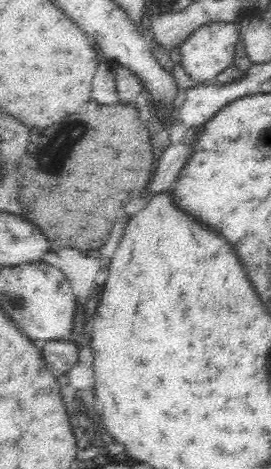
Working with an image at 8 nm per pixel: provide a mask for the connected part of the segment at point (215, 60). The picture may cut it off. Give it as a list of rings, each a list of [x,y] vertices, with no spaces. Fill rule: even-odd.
[[[236,22],[204,24],[188,35],[186,41],[180,45],[180,65],[191,79],[206,83],[233,63],[236,43],[241,38],[240,25]]]

